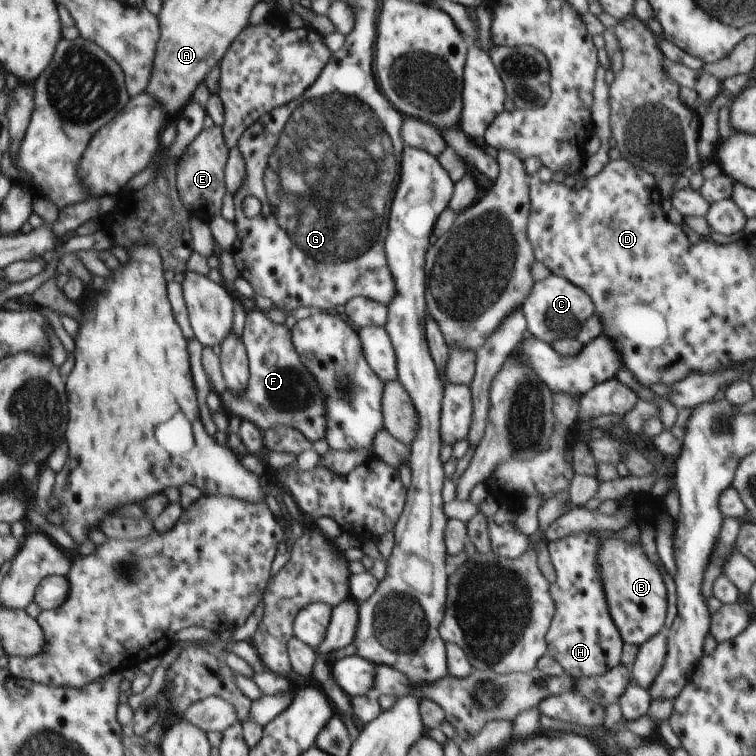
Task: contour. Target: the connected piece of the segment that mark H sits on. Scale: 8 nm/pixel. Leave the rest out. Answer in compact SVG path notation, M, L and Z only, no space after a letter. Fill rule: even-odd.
M586 532L547 542L557 578L554 584L549 584L555 610L544 640L547 654L572 678L600 676L621 665L623 641L608 612L604 586L598 574L598 546L597 536Z

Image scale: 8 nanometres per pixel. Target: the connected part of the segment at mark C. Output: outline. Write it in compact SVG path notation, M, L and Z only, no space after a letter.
M558 275L535 281L522 304L521 312L526 320L527 332L541 342L550 344L564 338L576 339L586 320L595 314L592 298Z

